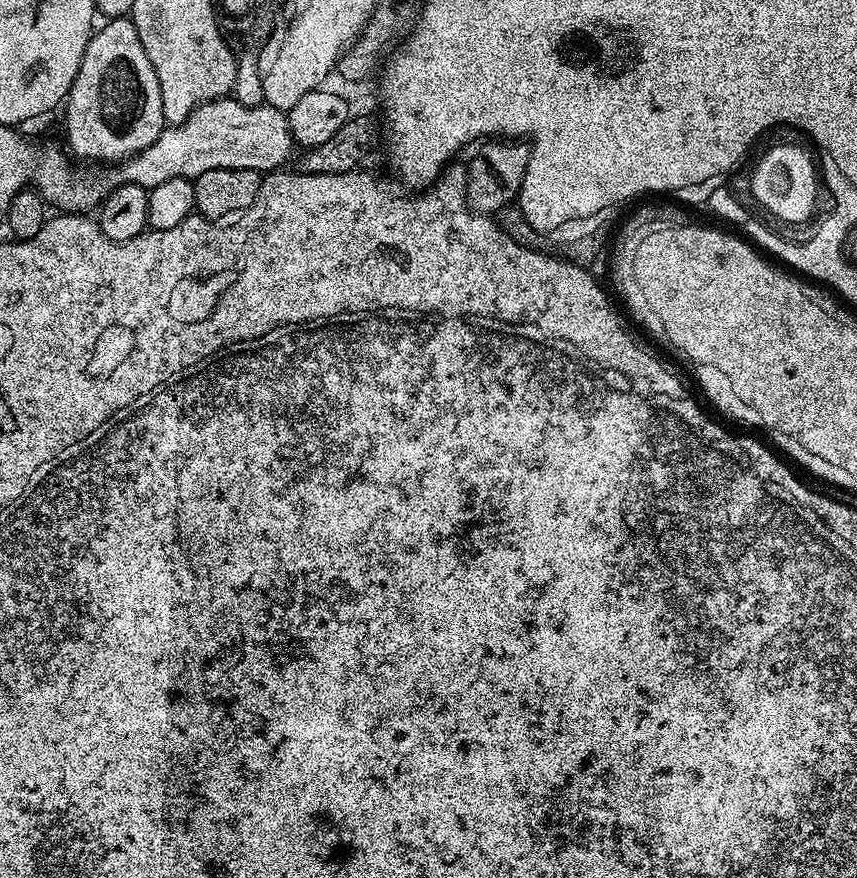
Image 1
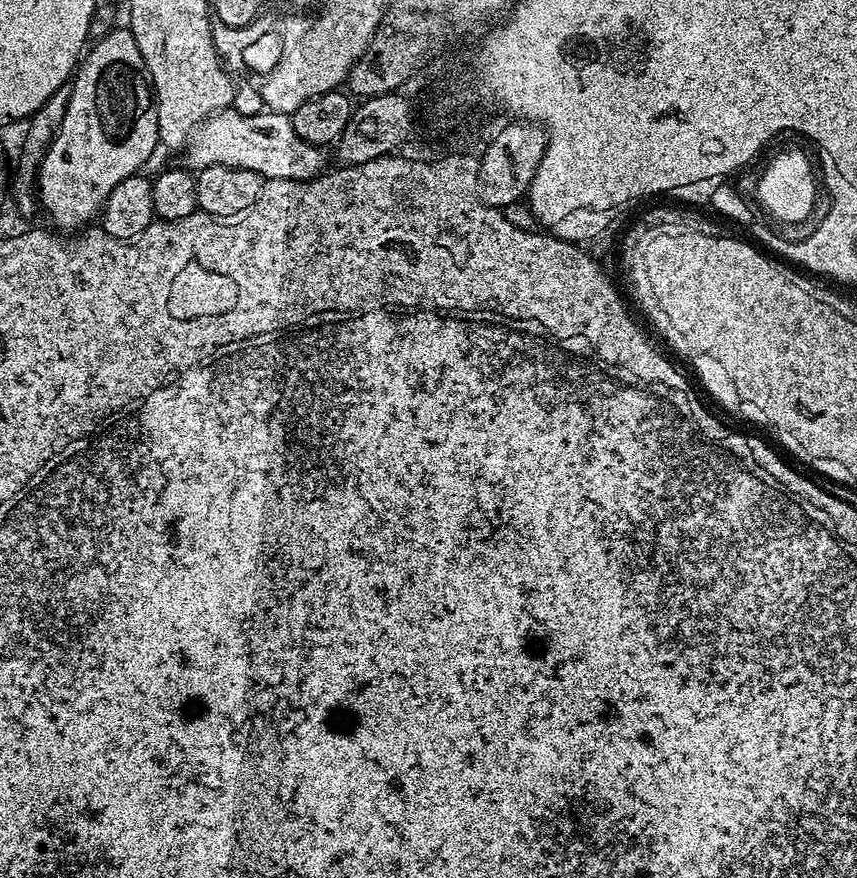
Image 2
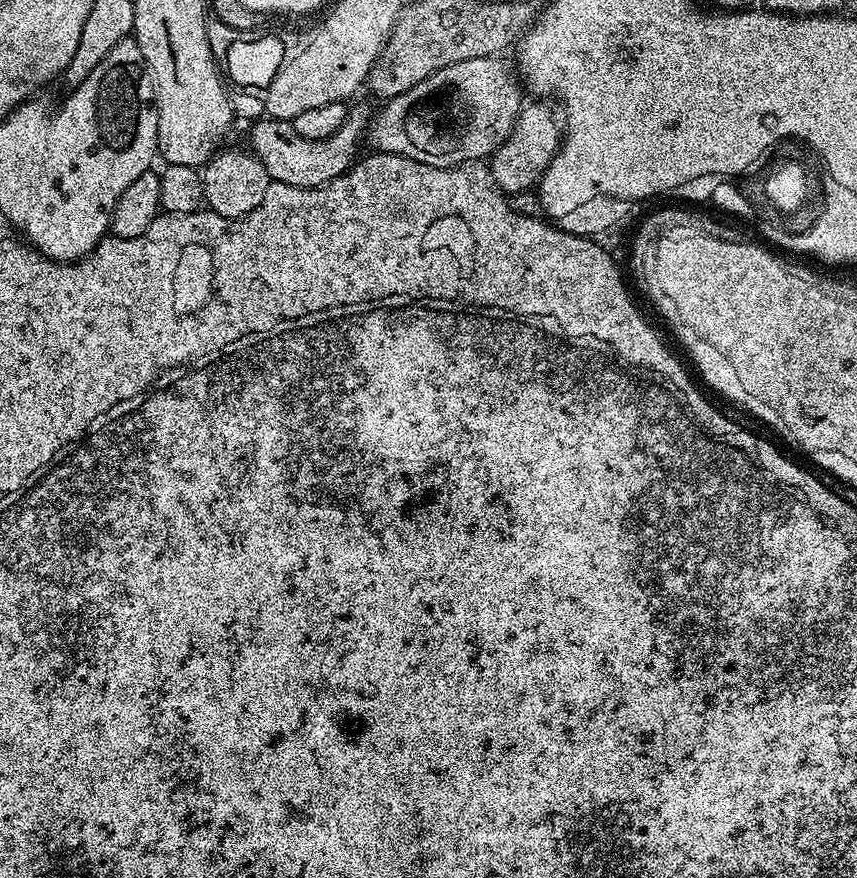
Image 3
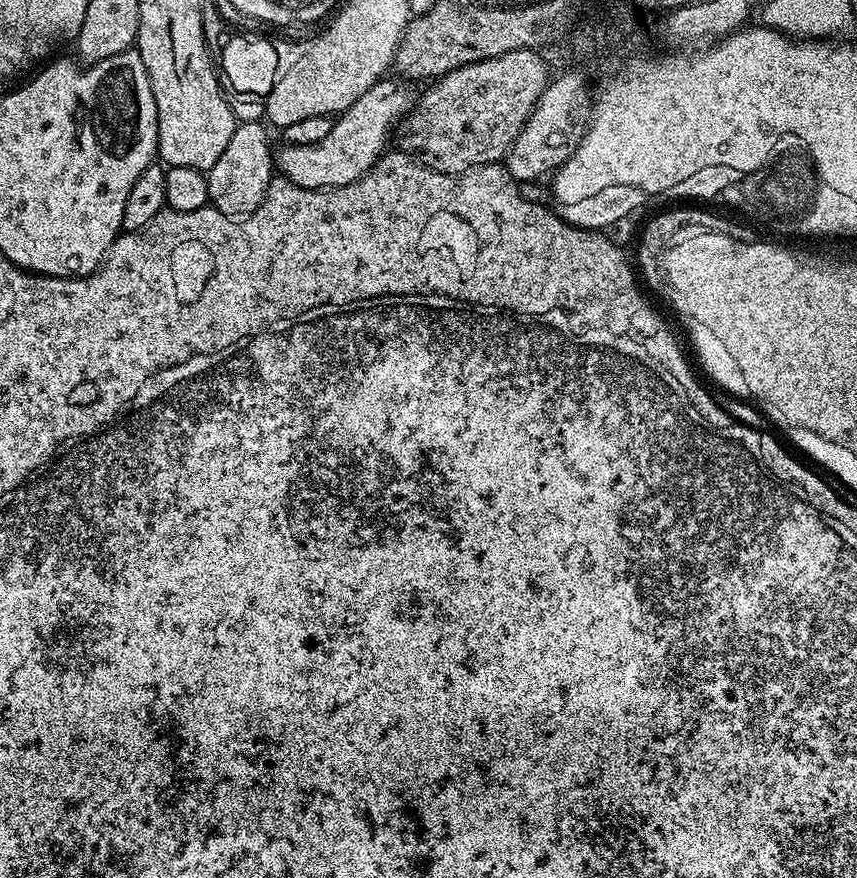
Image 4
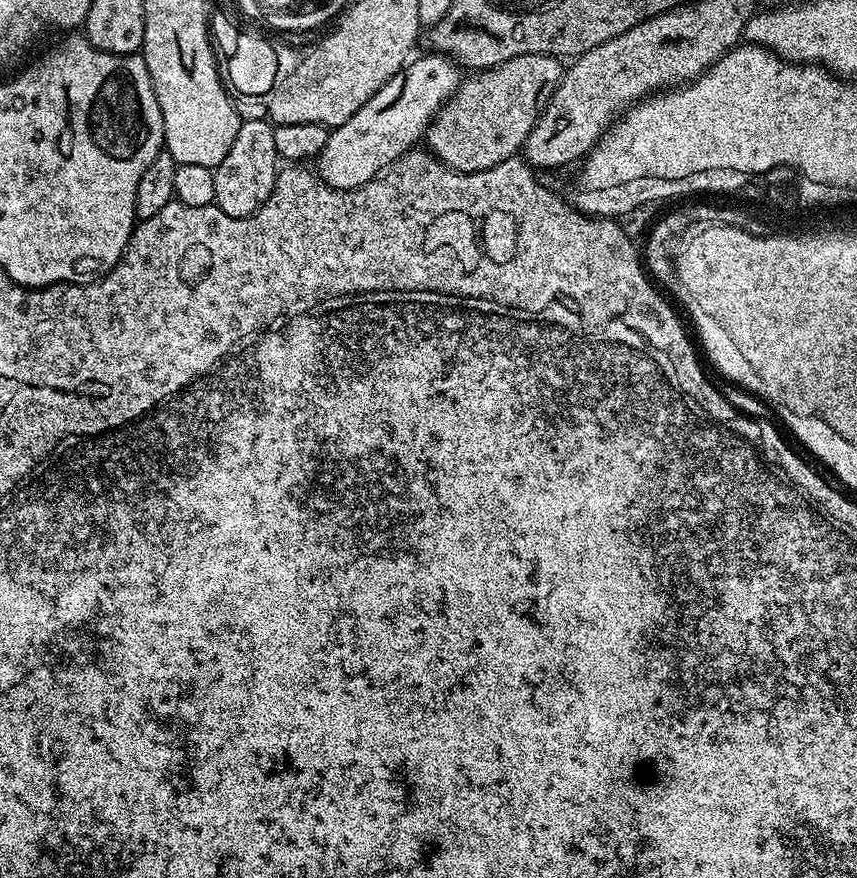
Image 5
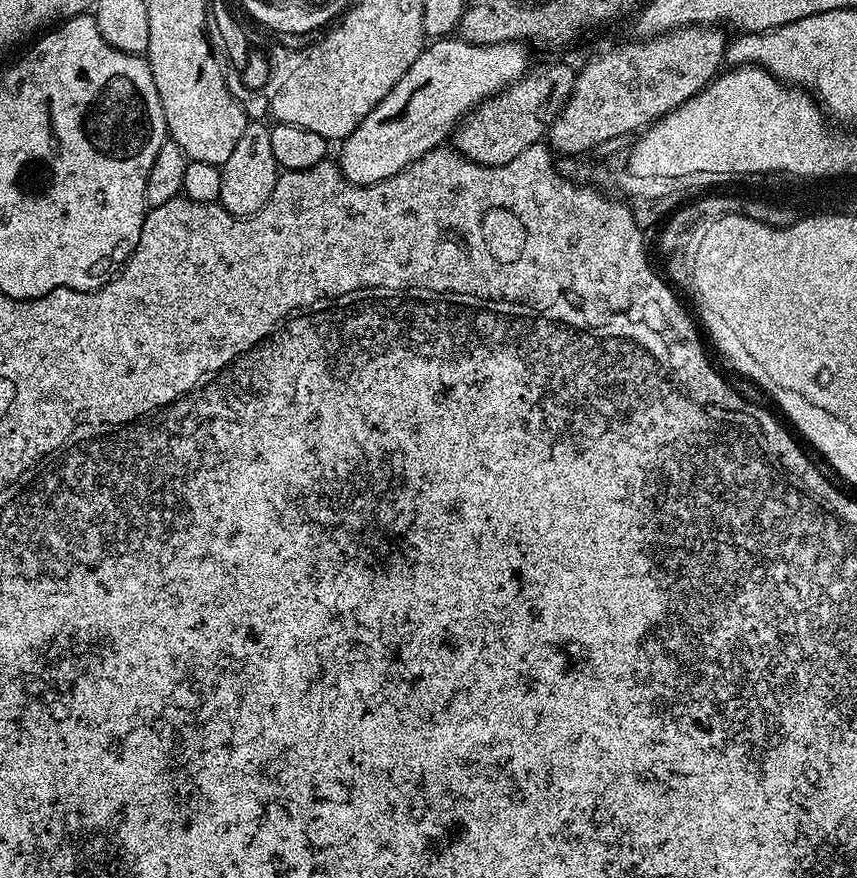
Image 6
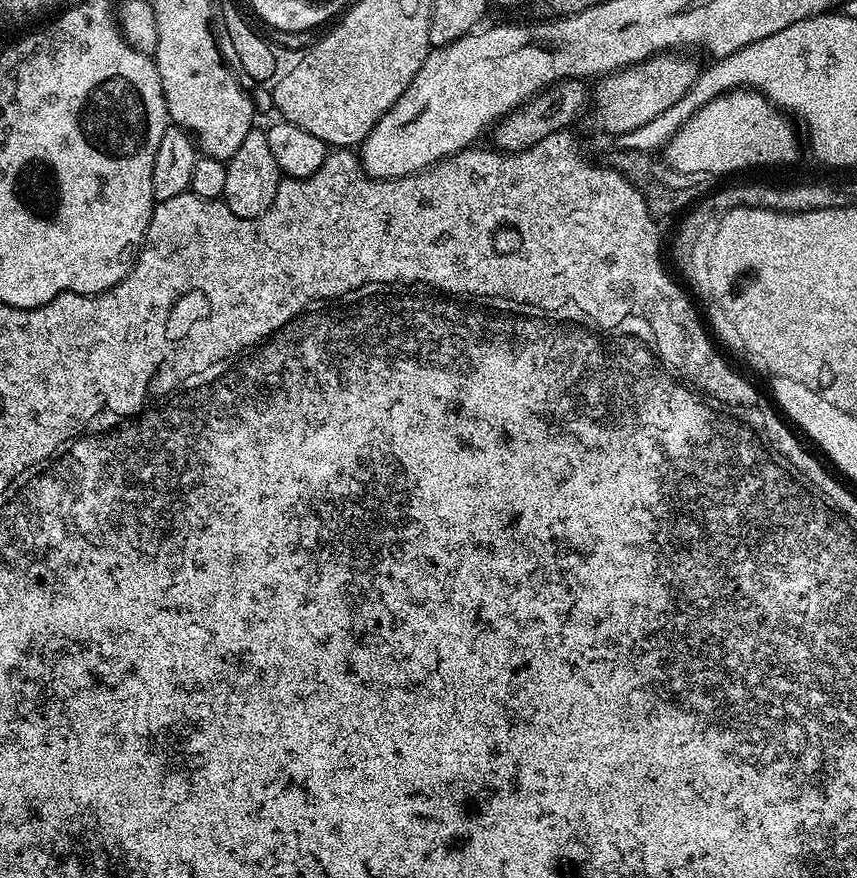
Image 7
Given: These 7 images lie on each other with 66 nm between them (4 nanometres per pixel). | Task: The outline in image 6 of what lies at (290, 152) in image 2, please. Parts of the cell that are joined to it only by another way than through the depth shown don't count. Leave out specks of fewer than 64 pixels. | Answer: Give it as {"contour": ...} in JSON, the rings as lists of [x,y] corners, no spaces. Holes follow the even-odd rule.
{"contour":[[[436,38],[418,54],[414,66],[398,78],[394,90],[362,118],[362,122],[339,145],[340,173],[352,184],[377,184],[408,168],[427,152],[441,147],[455,132],[457,124],[483,100],[488,100],[504,88],[511,88],[515,80],[529,71],[529,49],[523,43],[511,40],[501,44],[471,44],[459,38]]]}

